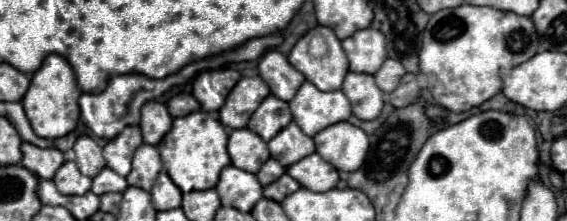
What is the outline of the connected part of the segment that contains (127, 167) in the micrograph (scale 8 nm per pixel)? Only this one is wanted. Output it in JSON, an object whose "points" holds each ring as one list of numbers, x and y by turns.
{"points":[[125,126,123,132,109,140,103,148,103,158,107,160,107,166,117,172,119,176,127,176,131,172,131,158,133,152,143,144,139,126]]}

